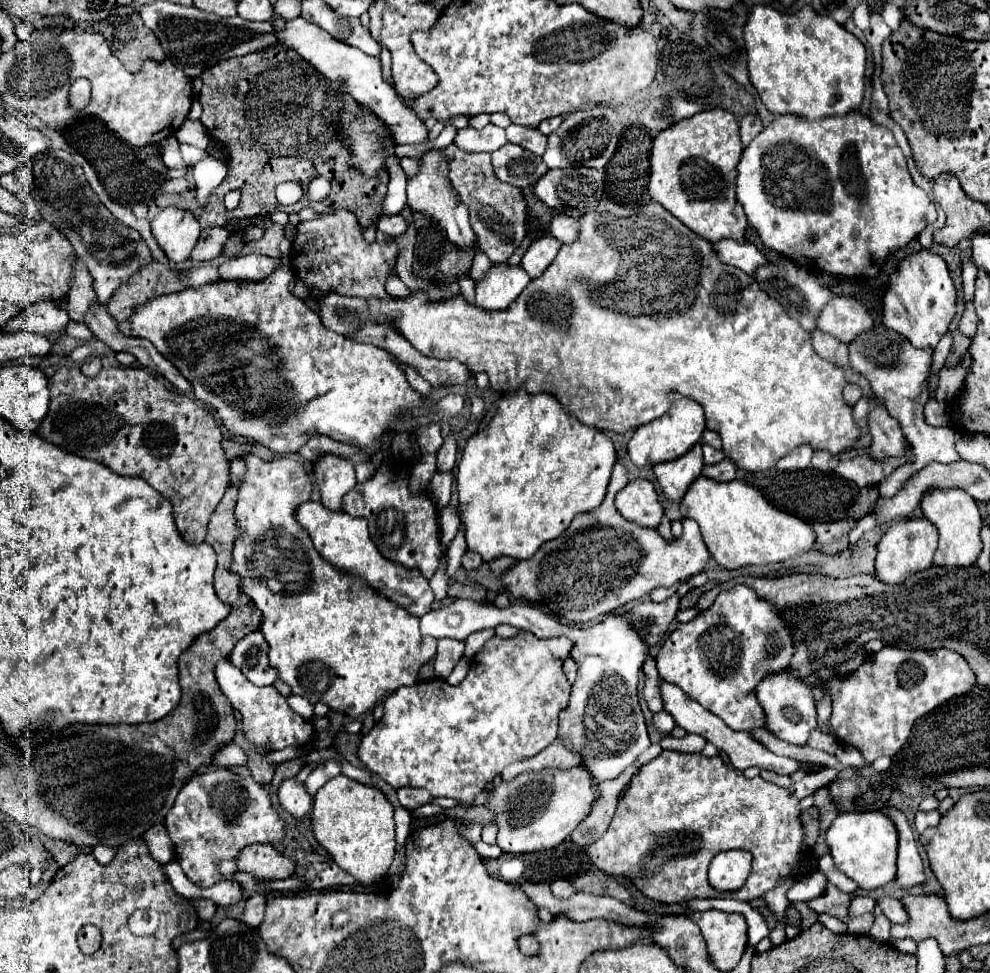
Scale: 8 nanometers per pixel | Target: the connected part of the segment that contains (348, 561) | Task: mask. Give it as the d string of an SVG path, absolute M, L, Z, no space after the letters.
M309 500L297 508L297 520L299 520L299 524L305 526L315 548L327 562L343 568L345 572L365 576L367 582L379 594L393 600L395 604L399 604L401 608L405 608L409 614L413 614L417 618L421 618L423 614L427 614L431 610L433 590L431 590L429 582L423 578L423 574L419 574L419 570L411 570L411 568L401 566L399 562L383 558L379 554L379 550L375 548L373 540L369 538L365 518L355 518L345 512L333 512L333 510L327 510L321 502Z

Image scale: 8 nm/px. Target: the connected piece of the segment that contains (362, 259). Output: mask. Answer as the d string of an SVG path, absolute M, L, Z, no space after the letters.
M349 210L317 214L313 220L301 222L291 250L291 264L297 278L311 290L313 298L323 298L331 292L343 296L383 298L387 276L393 272L399 256L399 244L393 238L369 244L359 230L359 222Z

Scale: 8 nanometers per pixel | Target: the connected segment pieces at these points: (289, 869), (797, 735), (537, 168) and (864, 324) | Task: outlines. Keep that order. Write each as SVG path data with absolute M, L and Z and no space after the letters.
M247 846L239 854L239 868L259 878L289 878L297 868L297 860L283 856L273 846Z
M785 670L781 674L765 678L757 686L757 698L765 710L765 726L771 734L795 746L807 744L809 734L817 728L817 712L815 712L815 698L811 694L811 688L805 682L797 680Z
M507 144L495 150L491 156L493 156L495 174L503 182L519 188L533 186L549 170L547 164L541 160L541 156L535 156L533 152L517 144Z
M833 296L815 322L819 330L839 338L845 344L873 326L873 318L867 314L863 304L847 296Z

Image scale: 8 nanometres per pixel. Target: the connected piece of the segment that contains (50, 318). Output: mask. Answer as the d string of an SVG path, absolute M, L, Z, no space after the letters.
M39 300L39 302L31 304L29 308L25 308L19 316L15 316L1 330L5 330L5 332L29 330L29 332L37 332L37 334L47 334L47 332L63 330L67 322L69 322L67 312L57 308L55 302Z

